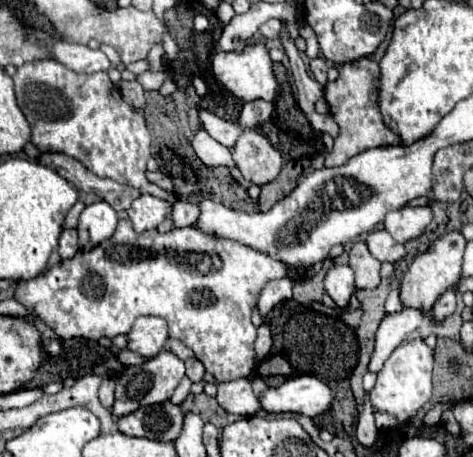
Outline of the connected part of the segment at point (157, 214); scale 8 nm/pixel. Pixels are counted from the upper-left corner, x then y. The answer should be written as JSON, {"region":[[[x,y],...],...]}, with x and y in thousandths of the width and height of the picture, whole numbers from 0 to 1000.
{"region":[[[300,422],[292,435],[283,435],[279,453],[271,457],[271,475],[288,510],[330,501],[359,466],[364,466],[364,440],[334,435],[313,422]]]}

